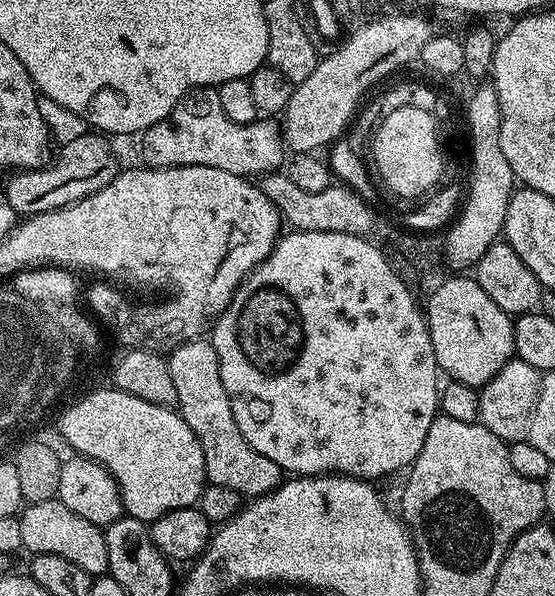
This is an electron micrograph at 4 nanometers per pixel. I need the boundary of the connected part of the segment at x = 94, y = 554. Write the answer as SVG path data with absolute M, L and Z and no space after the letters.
M57 498L49 502L27 504L20 511L21 542L23 548L31 554L57 554L68 562L81 566L92 576L102 576L109 566L109 546L105 546L105 531L100 525L73 514L65 502Z

